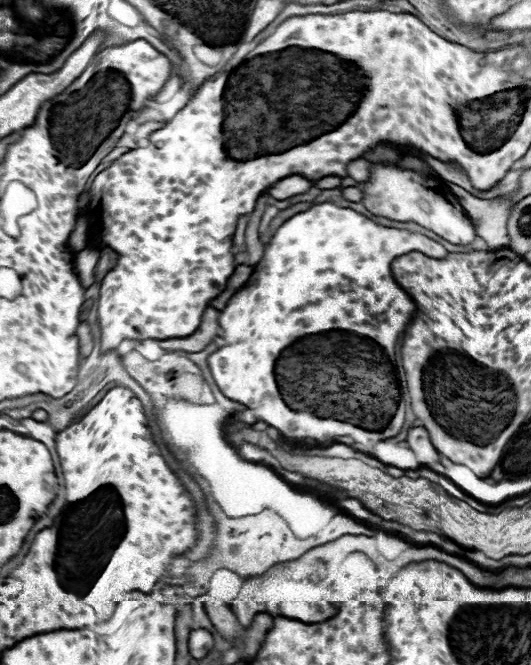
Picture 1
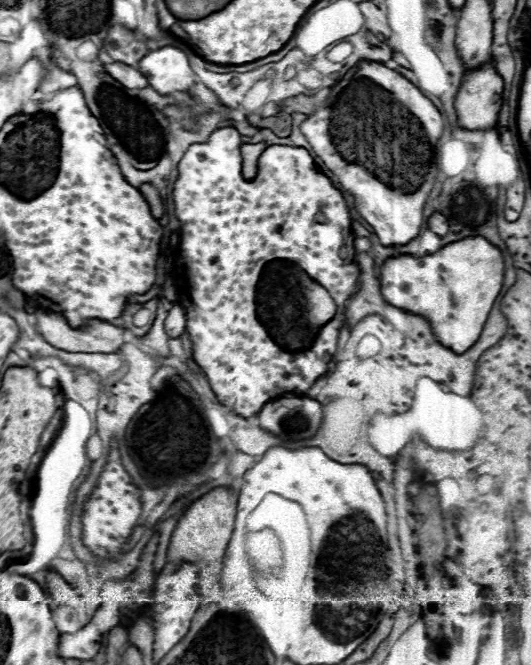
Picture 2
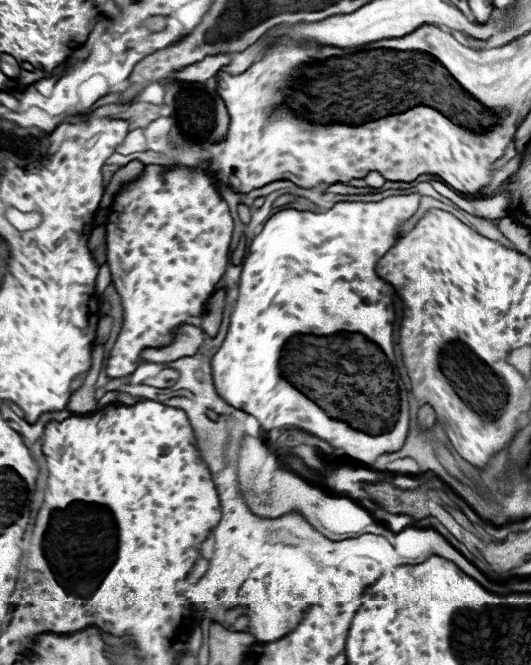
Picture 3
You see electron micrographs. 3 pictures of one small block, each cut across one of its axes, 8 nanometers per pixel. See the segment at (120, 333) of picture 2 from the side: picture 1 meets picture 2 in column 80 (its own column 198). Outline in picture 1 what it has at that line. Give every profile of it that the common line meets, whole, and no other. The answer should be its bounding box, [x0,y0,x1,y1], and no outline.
[160,308,220,352]

